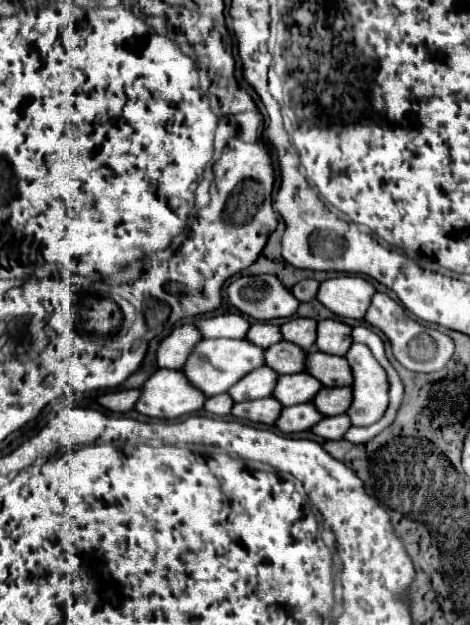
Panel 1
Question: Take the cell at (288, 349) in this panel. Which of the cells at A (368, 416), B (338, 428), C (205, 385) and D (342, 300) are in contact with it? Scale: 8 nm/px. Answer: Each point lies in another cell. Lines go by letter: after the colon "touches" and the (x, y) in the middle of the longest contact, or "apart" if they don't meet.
A: apart
B: apart
C: touches (264, 357)
D: apart

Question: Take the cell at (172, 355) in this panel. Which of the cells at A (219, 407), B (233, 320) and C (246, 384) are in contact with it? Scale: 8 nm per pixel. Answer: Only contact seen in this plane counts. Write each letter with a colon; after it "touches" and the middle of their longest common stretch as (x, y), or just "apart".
A: apart
B: touches (199, 330)
C: apart

